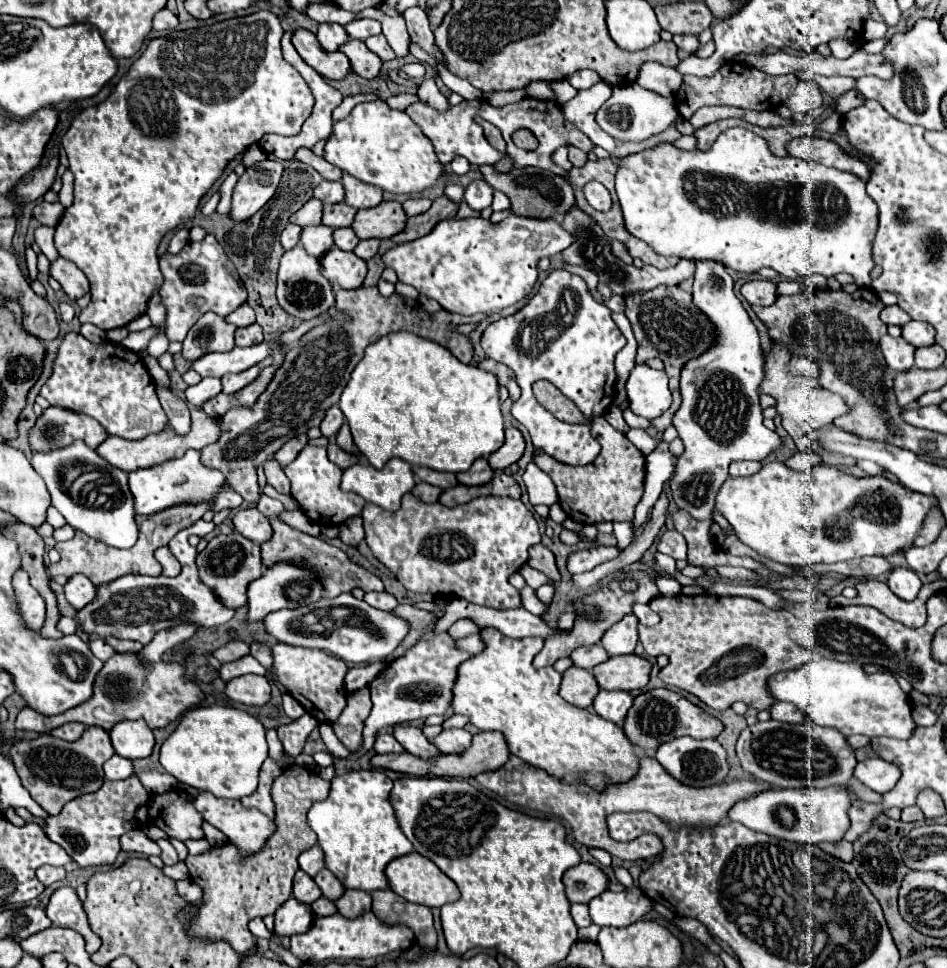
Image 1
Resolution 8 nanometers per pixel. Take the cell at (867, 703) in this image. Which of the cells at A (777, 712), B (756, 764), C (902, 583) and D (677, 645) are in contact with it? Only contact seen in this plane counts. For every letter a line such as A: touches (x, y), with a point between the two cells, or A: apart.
A: touches (793, 705)
B: touches (827, 726)
C: apart
D: touches (779, 672)

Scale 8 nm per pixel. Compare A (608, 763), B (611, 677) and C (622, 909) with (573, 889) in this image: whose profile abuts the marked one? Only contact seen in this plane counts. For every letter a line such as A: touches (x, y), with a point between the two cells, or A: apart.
A: apart
B: apart
C: touches (596, 895)

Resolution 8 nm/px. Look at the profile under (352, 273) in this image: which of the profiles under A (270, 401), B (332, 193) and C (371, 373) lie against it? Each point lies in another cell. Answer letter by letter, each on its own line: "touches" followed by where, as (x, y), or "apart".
A: touches (348, 289)
B: apart
C: apart

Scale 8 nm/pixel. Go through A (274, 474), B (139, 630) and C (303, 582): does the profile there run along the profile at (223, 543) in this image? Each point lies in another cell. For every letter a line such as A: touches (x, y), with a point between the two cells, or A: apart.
A: apart
B: touches (208, 587)
C: touches (251, 582)

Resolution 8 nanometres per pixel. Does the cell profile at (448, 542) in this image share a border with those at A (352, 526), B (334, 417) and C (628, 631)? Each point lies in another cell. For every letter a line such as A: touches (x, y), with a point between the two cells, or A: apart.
A: touches (363, 526)
B: apart
C: apart

